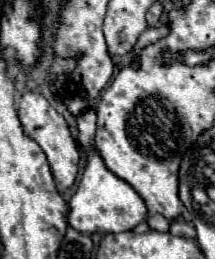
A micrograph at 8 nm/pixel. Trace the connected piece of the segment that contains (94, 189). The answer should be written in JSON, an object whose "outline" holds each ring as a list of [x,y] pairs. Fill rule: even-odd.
{"outline":[[[85,110],[77,118],[79,126],[79,142],[89,152],[87,168],[83,170],[83,178],[79,182],[77,192],[71,196],[67,222],[71,228],[83,234],[109,234],[109,232],[125,232],[133,230],[137,224],[147,220],[147,208],[143,198],[121,178],[111,174],[105,164],[101,162],[99,154],[93,148],[93,134],[95,134],[95,112]]]}

